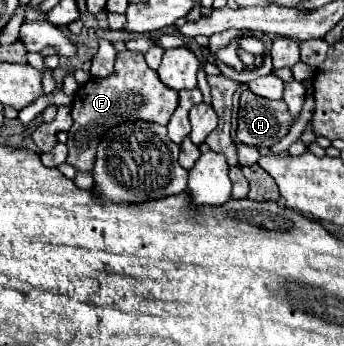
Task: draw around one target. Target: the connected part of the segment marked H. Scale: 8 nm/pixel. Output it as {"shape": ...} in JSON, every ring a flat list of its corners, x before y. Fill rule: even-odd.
{"shape":[[244,90,238,112,238,140,248,146,274,146,292,126,292,116,282,100,268,100]]}

